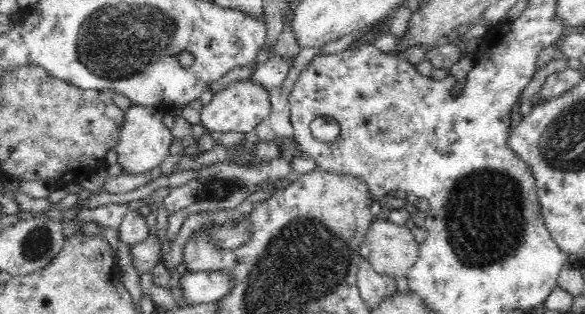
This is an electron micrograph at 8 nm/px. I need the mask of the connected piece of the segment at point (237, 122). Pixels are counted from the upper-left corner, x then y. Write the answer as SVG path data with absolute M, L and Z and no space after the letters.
M251 80L239 81L229 84L226 90L214 94L210 104L203 107L201 112L201 123L206 131L221 135L222 133L236 132L249 134L255 131L256 126L271 114L271 100L269 92L259 84Z

